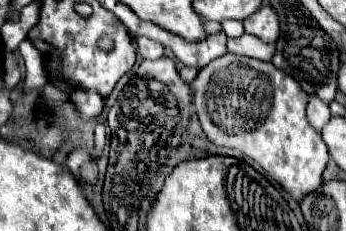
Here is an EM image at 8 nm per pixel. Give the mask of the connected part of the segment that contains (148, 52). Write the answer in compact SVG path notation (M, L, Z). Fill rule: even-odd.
M136 37L136 49L142 59L158 59L164 55L164 47L158 41L146 39L146 37Z

